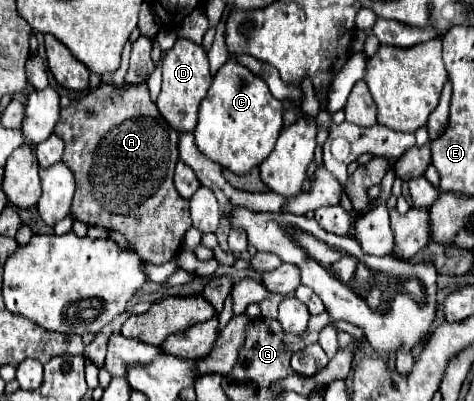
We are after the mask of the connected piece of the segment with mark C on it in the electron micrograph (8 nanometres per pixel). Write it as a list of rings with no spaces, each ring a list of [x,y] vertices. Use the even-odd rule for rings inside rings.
[[[227,60],[221,66],[221,70],[215,74],[207,96],[199,106],[199,122],[193,136],[195,136],[197,148],[207,158],[221,164],[223,168],[229,168],[235,174],[247,174],[253,166],[259,166],[267,158],[267,154],[271,154],[275,140],[281,132],[281,126],[283,126],[283,104],[277,98],[273,98],[263,78],[255,76],[249,68],[237,64],[235,60]]]

